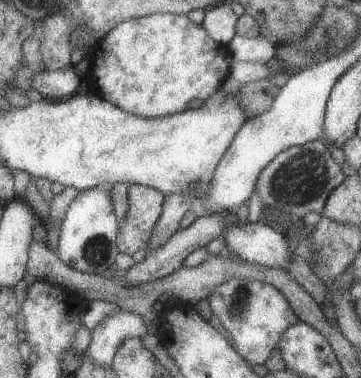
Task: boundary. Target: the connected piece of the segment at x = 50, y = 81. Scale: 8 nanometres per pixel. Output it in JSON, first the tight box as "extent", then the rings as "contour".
{"extent":[31,66,82,101],"contour":[[[72,66],[69,70],[43,71],[33,73],[31,88],[39,92],[46,100],[61,101],[75,95],[82,76]]]}

